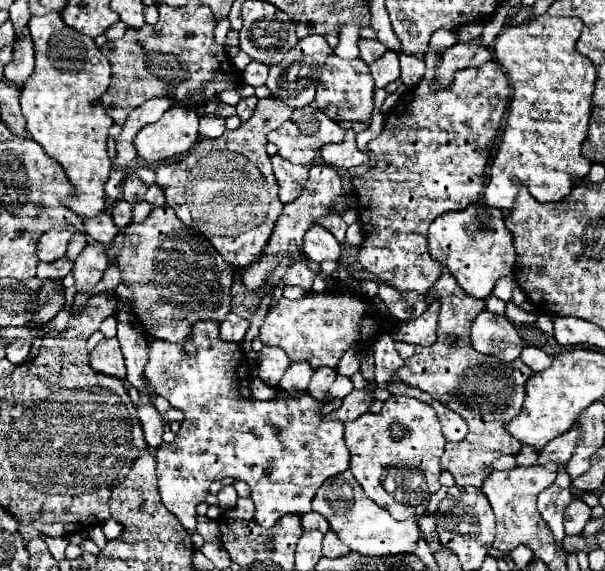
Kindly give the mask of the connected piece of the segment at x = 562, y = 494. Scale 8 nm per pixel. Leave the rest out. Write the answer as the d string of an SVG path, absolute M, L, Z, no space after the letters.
M559 465L557 479L551 487L547 487L537 501L537 509L541 517L547 521L555 535L555 543L561 549L563 547L563 537L565 537L565 527L563 527L563 513L567 505L571 505L571 477L567 475L565 465Z

